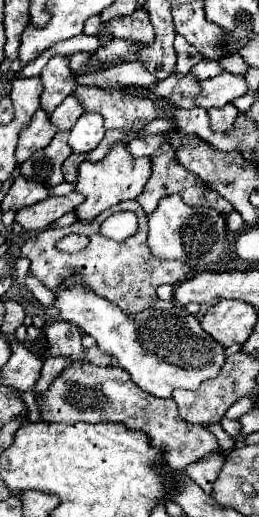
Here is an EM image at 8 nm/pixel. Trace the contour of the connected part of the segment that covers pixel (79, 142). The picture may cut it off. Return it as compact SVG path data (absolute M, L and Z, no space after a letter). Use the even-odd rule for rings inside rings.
M86 111L82 119L78 119L78 123L72 127L68 145L76 153L88 153L100 145L100 141L104 139L104 131L104 117Z

